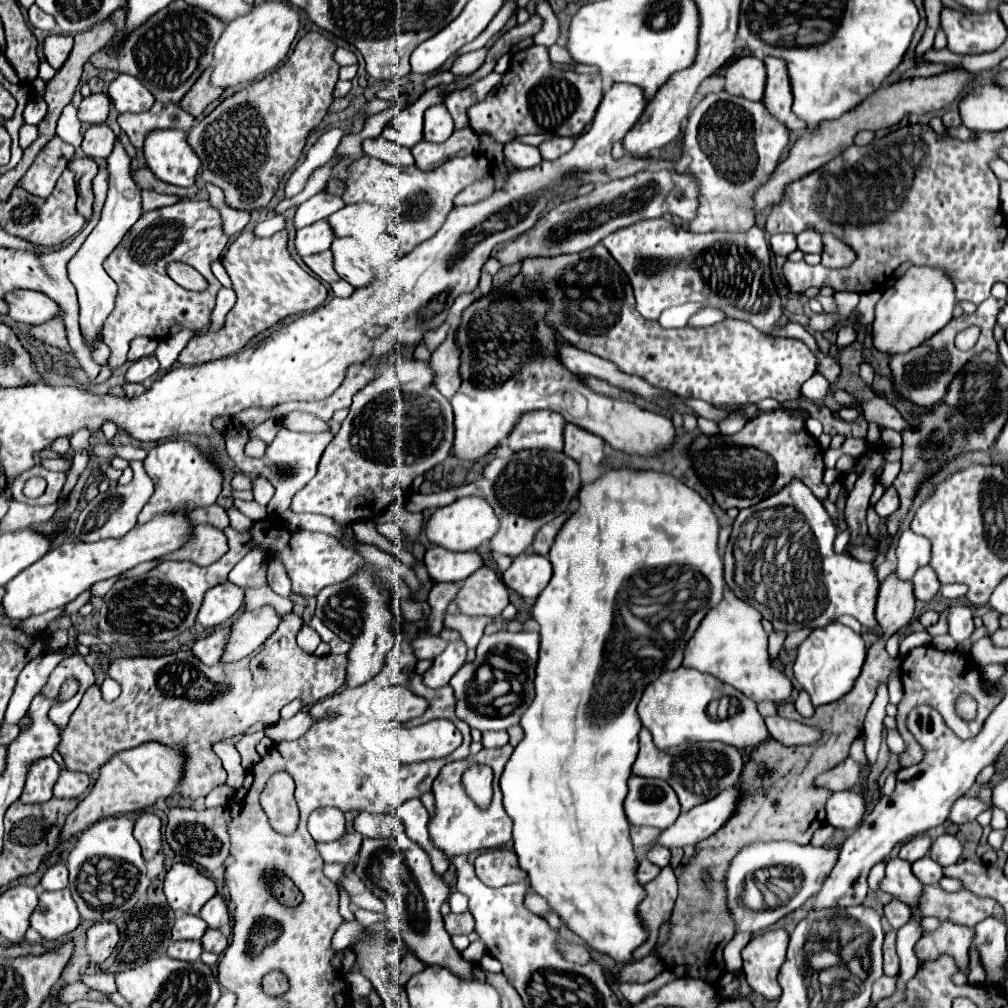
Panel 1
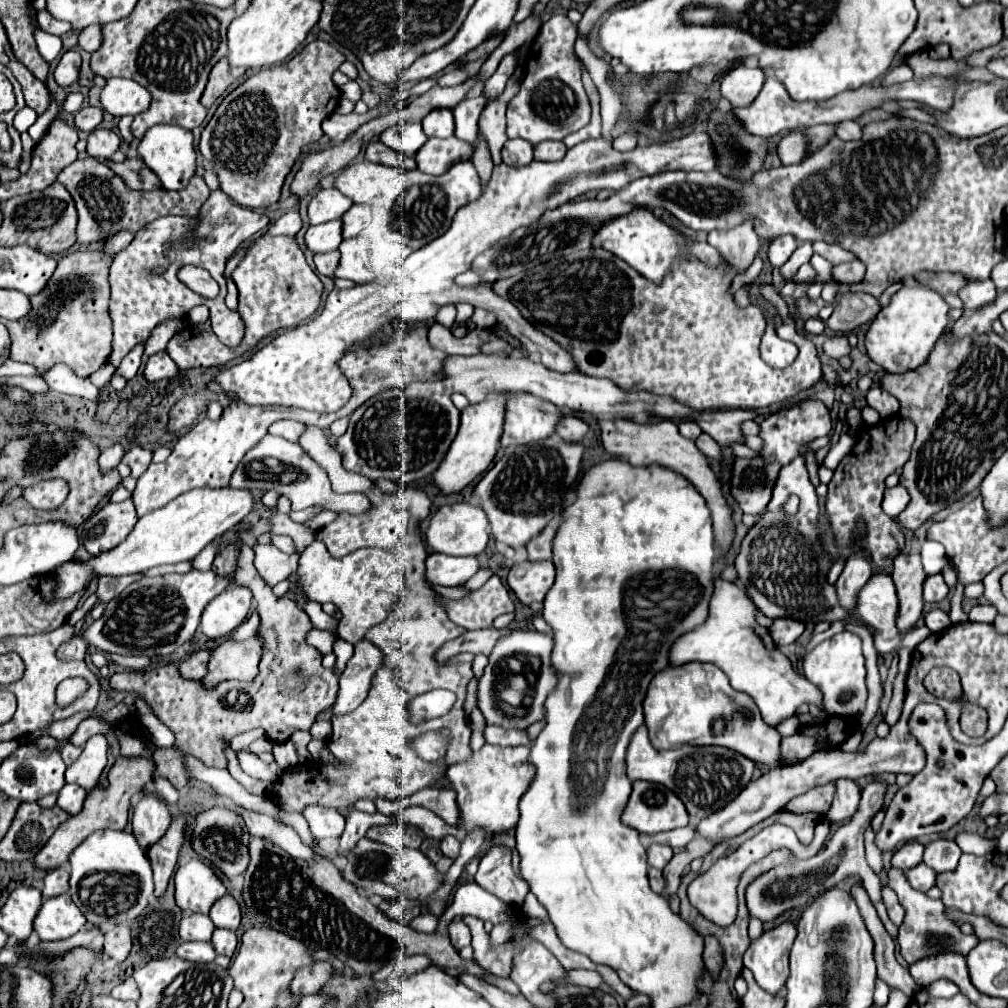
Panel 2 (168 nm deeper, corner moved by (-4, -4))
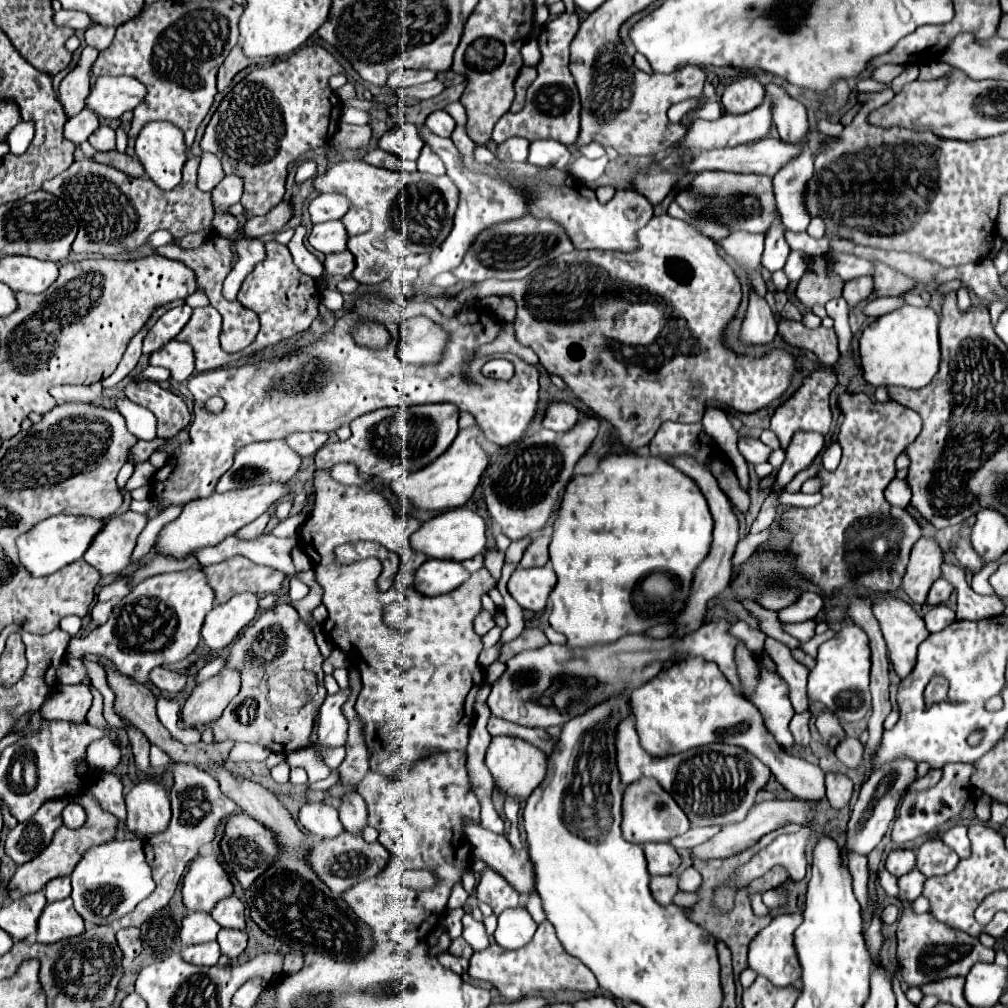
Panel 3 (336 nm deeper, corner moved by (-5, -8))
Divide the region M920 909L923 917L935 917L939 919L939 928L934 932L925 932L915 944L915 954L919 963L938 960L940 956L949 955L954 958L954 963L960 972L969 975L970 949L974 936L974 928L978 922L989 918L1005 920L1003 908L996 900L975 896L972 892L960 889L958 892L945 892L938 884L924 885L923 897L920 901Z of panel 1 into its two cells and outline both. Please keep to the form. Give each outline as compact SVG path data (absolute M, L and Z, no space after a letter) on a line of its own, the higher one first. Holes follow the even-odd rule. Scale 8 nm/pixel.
M938 884L924 885L920 909L923 917L932 916L971 929L991 917L1005 920L1003 908L996 900L975 896L965 889L945 892Z
M941 921L939 928L934 932L925 932L922 935L914 949L919 963L938 960L940 956L949 955L954 958L960 972L969 975L974 929Z

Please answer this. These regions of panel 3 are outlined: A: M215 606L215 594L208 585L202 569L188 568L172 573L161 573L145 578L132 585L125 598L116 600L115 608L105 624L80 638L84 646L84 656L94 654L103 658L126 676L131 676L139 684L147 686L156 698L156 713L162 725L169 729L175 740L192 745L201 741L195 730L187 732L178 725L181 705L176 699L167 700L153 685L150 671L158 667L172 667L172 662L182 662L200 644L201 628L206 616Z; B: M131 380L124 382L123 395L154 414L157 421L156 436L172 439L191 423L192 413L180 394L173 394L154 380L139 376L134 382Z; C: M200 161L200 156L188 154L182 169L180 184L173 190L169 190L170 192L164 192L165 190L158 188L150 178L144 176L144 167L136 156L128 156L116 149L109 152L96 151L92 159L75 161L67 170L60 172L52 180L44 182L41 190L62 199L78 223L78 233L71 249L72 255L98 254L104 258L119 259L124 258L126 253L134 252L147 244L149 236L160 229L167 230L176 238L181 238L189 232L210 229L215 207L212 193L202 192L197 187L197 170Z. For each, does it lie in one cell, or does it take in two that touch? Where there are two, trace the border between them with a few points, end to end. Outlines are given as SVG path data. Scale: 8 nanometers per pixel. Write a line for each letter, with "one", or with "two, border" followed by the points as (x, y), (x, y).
A: one
B: one
C: two, border (92, 159), (116, 167), (133, 177), (143, 176)

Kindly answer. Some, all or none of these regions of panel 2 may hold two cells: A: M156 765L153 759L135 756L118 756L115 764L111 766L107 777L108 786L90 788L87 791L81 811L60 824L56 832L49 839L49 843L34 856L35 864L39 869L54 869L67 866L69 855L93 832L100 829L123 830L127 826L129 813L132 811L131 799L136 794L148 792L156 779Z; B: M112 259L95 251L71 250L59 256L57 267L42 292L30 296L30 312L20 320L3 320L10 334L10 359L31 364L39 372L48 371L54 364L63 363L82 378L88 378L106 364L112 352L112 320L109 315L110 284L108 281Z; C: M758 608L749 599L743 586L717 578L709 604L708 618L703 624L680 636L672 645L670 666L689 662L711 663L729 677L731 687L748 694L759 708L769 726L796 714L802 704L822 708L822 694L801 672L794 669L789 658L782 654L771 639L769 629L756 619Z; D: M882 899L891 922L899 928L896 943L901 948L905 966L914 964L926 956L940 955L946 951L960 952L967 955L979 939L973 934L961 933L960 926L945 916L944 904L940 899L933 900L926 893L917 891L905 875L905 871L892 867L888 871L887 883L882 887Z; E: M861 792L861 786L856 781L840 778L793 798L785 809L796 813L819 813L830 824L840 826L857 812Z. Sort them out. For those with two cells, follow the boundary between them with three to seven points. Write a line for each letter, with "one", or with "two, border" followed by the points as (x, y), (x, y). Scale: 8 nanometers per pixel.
A: one
B: one
C: one
D: two, border (886, 885), (894, 892), (904, 910), (903, 919), (897, 926)
E: two, border (836, 781), (836, 790), (825, 815)

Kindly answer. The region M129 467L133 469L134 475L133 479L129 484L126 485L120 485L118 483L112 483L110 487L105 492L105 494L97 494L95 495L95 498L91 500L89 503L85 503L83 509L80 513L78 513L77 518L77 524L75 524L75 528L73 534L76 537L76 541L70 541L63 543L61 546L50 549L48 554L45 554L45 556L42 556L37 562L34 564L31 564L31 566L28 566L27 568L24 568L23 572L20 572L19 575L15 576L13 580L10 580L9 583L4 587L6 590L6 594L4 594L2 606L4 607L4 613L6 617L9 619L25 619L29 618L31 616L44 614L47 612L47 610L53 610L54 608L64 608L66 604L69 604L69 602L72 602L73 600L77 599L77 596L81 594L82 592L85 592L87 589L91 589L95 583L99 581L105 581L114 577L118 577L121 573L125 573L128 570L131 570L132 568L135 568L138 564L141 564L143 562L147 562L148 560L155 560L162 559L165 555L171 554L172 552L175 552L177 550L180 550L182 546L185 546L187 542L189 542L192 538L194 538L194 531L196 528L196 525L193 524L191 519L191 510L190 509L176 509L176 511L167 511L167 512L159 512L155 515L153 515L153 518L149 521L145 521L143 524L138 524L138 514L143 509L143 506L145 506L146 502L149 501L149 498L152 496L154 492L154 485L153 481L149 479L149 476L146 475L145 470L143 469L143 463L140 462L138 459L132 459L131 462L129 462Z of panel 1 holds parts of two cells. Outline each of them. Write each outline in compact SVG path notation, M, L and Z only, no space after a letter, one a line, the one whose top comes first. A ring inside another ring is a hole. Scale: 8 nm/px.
M132 459L129 467L133 469L133 479L129 484L112 483L105 494L97 494L89 503L85 503L78 513L77 524L73 534L76 541L93 543L103 539L117 539L125 536L134 526L138 525L138 514L154 492L153 481L143 469L143 463Z
M176 509L176 511L159 512L153 515L151 520L134 526L121 538L103 539L93 543L70 541L59 545L57 548L53 546L48 554L42 556L31 566L24 568L23 572L20 572L4 587L6 590L2 601L4 613L9 619L25 619L39 614L43 615L47 610L50 611L54 608L64 608L66 604L77 599L79 594L91 589L97 582L118 577L121 573L135 568L138 564L156 558L161 560L165 555L180 550L182 546L194 538L195 528L196 525L191 519L191 510Z

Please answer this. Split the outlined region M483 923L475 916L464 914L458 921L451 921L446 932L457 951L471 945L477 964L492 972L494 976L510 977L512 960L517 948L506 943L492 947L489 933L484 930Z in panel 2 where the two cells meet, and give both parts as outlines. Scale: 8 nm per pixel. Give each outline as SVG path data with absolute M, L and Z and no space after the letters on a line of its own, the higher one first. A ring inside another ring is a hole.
M464 914L460 916L460 920L467 924L472 934L471 947L477 964L486 971L492 972L494 976L510 977L512 960L517 948L506 943L499 947L492 947L489 942L489 933L484 930L484 922L475 916Z
M451 921L447 929L448 938L450 938L452 946L458 950L471 945L472 934L467 924L458 921Z

